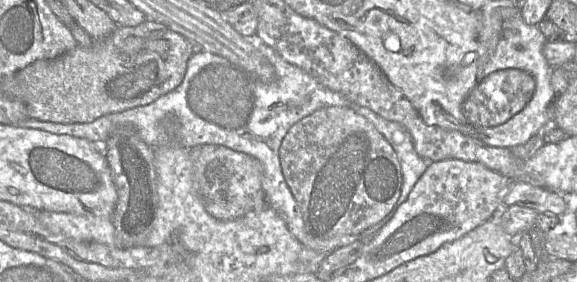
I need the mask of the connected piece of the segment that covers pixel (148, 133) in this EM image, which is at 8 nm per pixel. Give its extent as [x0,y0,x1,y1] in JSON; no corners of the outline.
[16,37,429,253]

